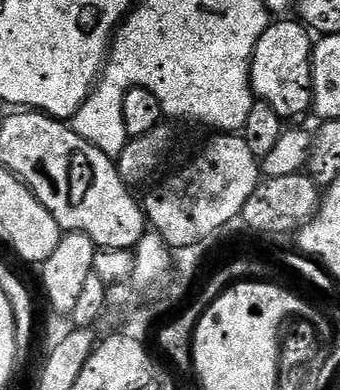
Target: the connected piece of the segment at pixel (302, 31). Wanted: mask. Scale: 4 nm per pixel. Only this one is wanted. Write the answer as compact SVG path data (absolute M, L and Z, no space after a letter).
M288 21L269 22L266 33L258 37L258 45L252 54L252 93L259 102L270 105L274 113L285 121L296 119L299 115L312 111L312 48L313 36L303 22L284 23Z

